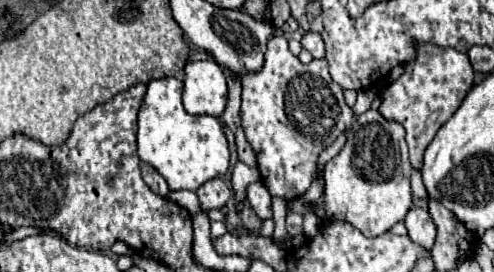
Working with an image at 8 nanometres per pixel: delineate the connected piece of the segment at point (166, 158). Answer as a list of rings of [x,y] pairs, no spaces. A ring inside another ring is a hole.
[[[174,76],[148,82],[148,90],[138,112],[138,156],[164,176],[170,190],[196,192],[204,182],[228,172],[230,150],[218,118],[192,116],[184,110],[180,94],[182,86],[182,80]]]

